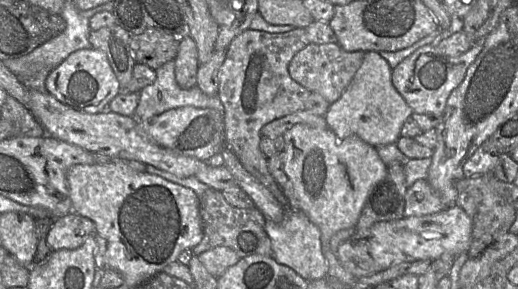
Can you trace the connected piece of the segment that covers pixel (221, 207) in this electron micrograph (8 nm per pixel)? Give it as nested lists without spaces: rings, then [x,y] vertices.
[[[208,188],[199,199],[203,238],[192,249],[194,256],[220,246],[234,250],[240,259],[253,255],[273,256],[272,243],[265,230],[266,220],[257,208],[241,209],[231,206],[224,199],[222,191],[211,188]]]

